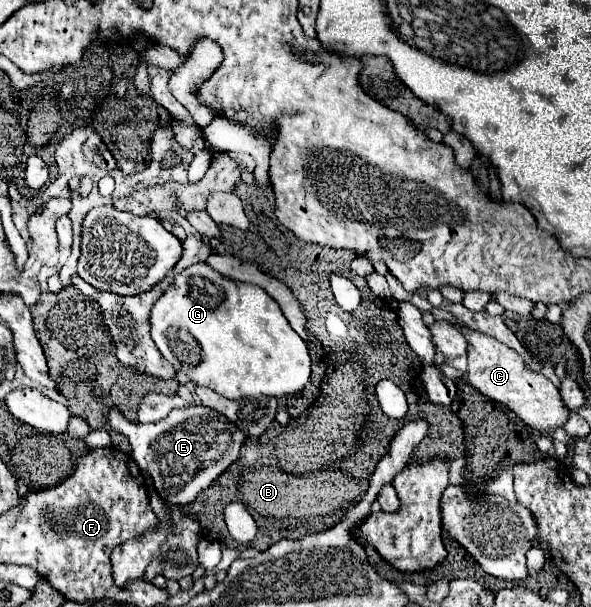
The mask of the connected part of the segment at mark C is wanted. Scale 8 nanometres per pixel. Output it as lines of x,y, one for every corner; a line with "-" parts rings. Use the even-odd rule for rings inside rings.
456,324
456,328
468,342
468,382
482,396
488,396
492,402
504,404
534,430
556,430
566,422
568,410
564,410
566,406
562,404
558,388
546,376
528,370
520,356
496,338
468,326

